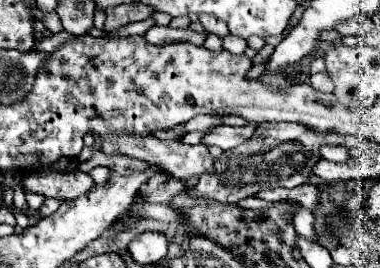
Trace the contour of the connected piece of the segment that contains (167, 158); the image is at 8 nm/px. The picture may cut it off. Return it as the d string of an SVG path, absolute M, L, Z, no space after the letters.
M149 137L149 139L113 139L113 143L105 143L105 139L101 139L103 143L103 153L107 155L125 155L131 159L141 159L147 161L151 165L161 167L163 171L169 171L173 177L177 179L185 179L187 183L197 183L197 179L205 173L215 173L215 159L209 153L209 149L205 145L185 145L185 143L177 143L177 141L159 141L157 137Z

